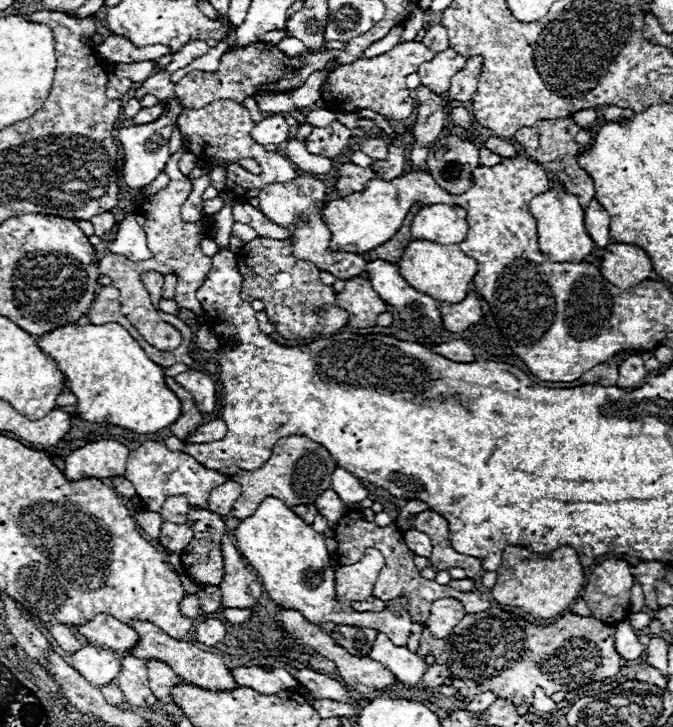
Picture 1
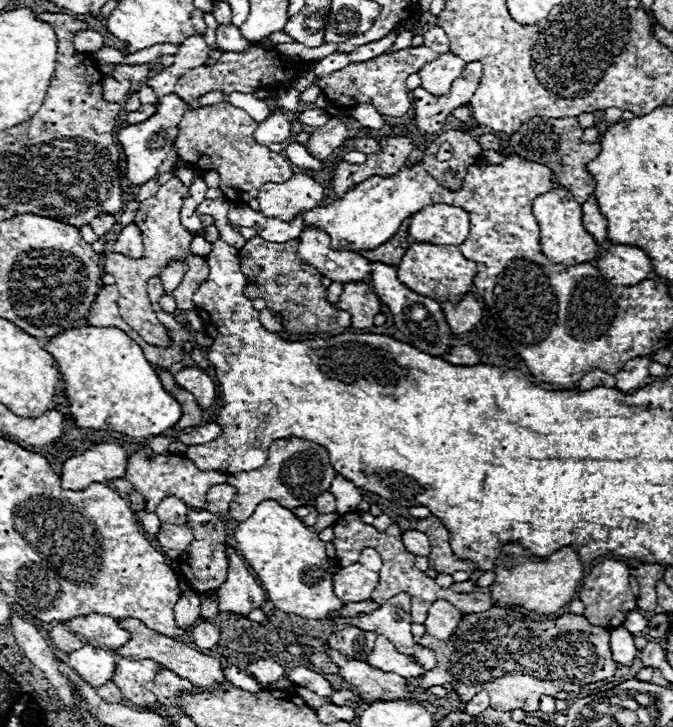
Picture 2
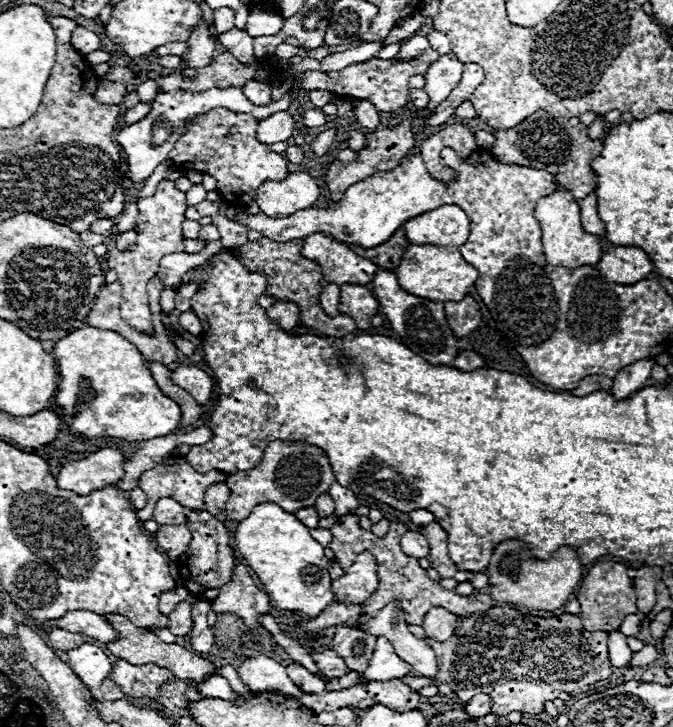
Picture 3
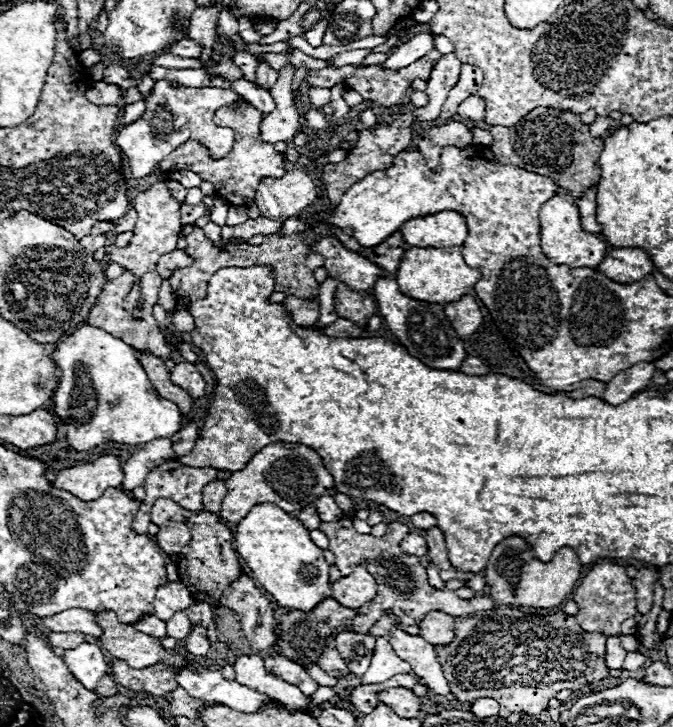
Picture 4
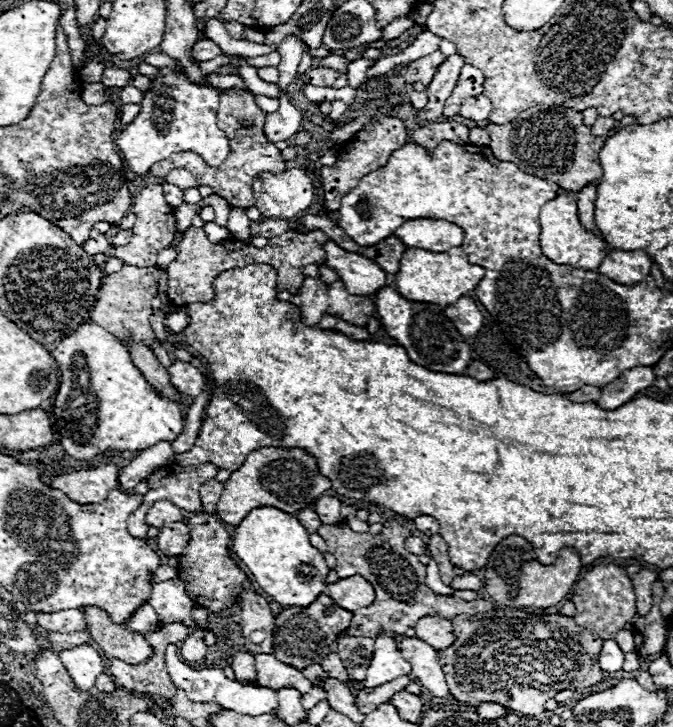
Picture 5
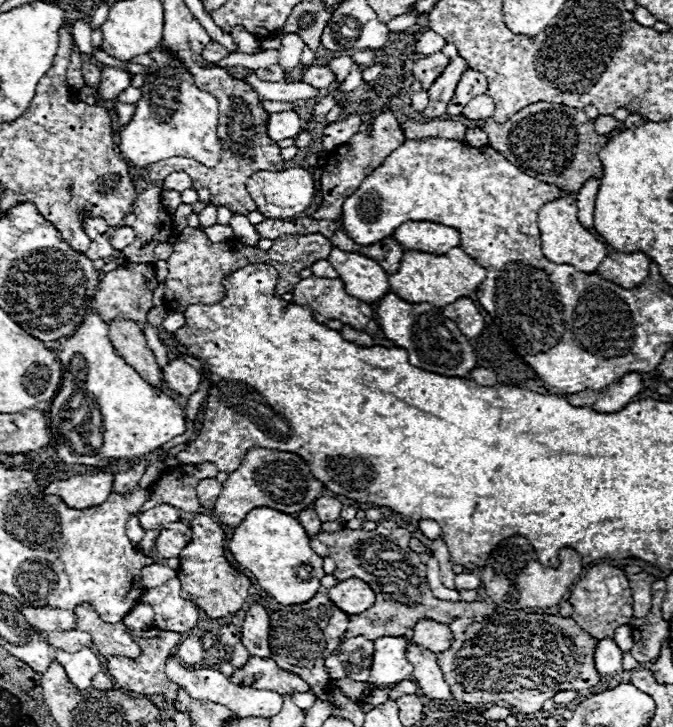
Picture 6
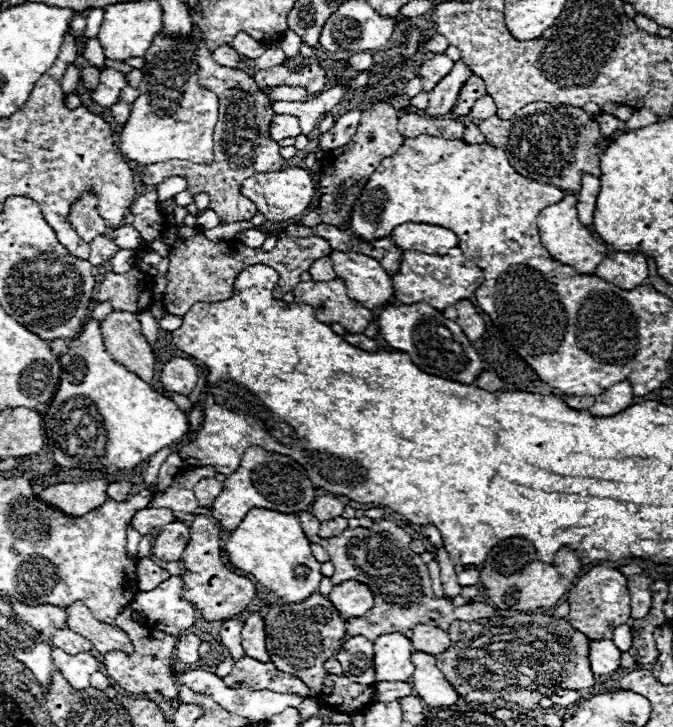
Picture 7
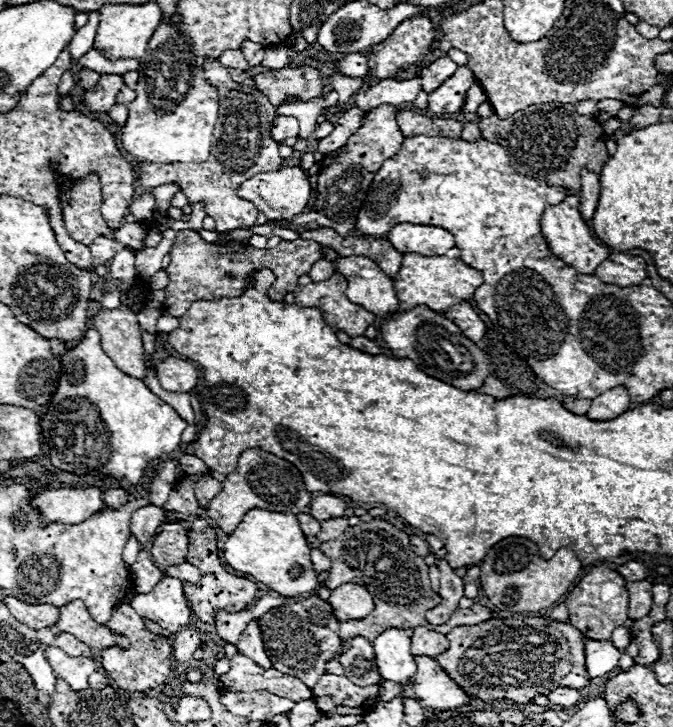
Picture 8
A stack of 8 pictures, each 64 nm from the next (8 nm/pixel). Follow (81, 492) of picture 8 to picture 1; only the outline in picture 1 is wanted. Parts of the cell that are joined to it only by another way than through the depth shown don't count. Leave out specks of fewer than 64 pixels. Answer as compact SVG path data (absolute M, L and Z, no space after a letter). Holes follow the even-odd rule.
M100 440L74 450L66 458L64 476L68 482L84 478L114 478L124 476L130 450L116 440Z

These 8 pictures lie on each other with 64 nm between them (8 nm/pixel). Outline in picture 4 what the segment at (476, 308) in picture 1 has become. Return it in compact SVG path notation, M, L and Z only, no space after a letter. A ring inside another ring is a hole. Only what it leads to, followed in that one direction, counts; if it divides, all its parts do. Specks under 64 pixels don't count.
M464 294L458 302L446 304L444 312L446 312L452 328L458 332L458 336L474 334L482 326L482 312L480 312L476 300L468 294Z

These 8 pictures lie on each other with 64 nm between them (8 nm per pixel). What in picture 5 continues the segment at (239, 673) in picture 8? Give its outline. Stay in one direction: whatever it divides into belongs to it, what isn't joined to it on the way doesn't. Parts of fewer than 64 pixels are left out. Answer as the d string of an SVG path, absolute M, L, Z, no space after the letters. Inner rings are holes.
M254 654L256 674L260 676L258 686L268 688L296 688L298 692L310 692L314 686L298 670L278 662L272 654Z

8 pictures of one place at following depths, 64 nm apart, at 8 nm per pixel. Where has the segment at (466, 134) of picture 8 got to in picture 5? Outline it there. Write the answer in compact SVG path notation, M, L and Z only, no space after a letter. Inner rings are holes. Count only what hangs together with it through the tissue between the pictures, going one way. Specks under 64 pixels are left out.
M470 128L468 142L472 146L488 146L490 144L490 136L488 136L488 132L484 128Z

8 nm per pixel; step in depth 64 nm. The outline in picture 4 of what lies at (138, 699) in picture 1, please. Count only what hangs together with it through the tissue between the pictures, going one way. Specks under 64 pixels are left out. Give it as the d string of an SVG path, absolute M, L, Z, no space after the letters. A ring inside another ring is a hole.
M114 660L112 666L112 678L132 692L146 692L152 696L166 696L172 692L172 688L178 688L174 674L164 664L152 664L144 668L130 668L122 660Z

